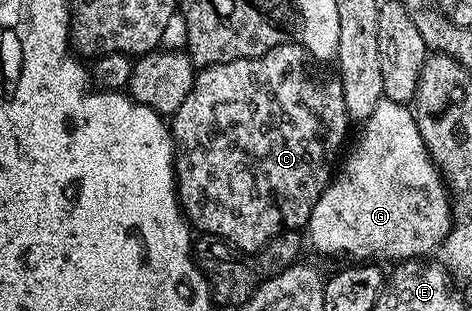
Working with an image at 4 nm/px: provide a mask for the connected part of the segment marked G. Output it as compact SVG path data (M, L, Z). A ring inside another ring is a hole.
M383 100L376 103L376 111L372 111L372 115L361 126L362 134L358 137L358 149L354 149L350 153L350 158L342 165L342 170L333 174L332 180L327 185L326 190L320 195L320 199L316 199L316 207L312 207L312 215L308 222L308 230L310 229L310 237L308 233L308 241L314 244L314 249L318 253L327 253L330 257L342 257L347 253L350 259L358 263L366 263L373 259L375 262L390 261L389 263L401 263L403 261L412 261L415 259L425 258L427 255L441 246L442 241L448 235L450 230L450 222L452 220L452 198L447 190L445 180L438 168L435 167L434 161L428 155L424 139L420 135L418 125L414 121L414 114L405 104L397 101Z

